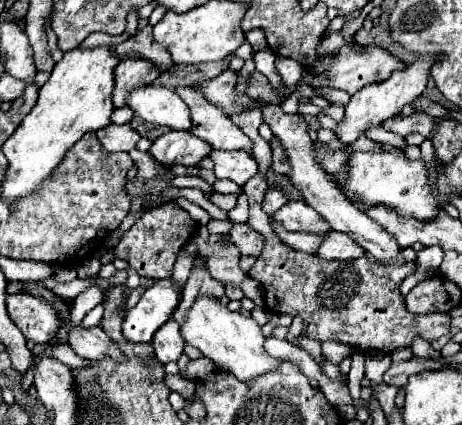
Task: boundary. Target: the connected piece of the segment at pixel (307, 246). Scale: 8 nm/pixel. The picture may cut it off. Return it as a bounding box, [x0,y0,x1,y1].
[271,219,323,253]

